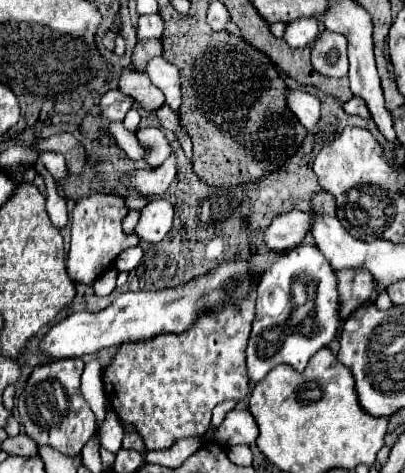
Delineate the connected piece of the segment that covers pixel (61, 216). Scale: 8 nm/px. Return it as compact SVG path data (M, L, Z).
M35 165L35 169L45 177L45 185L47 185L47 211L49 211L49 217L53 221L55 227L65 227L67 223L67 207L65 207L65 201L57 195L57 185L53 183L53 177L39 165Z

